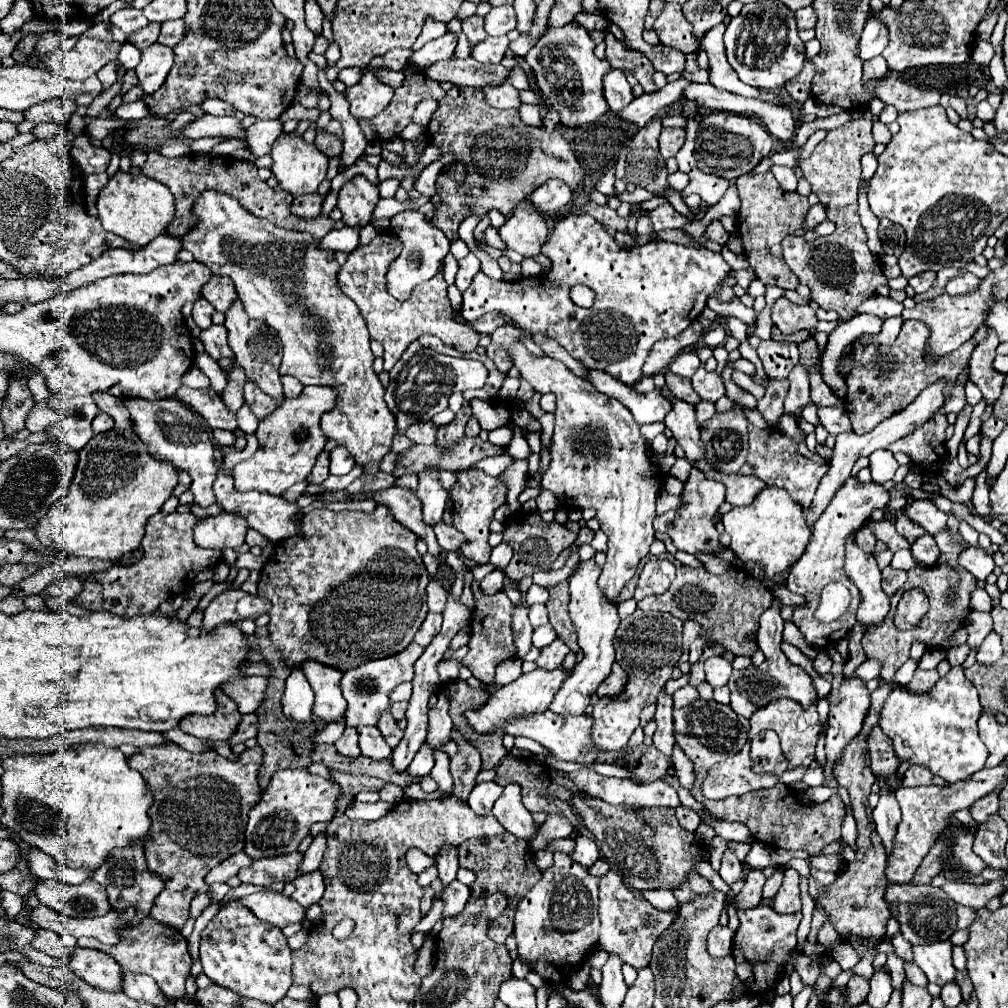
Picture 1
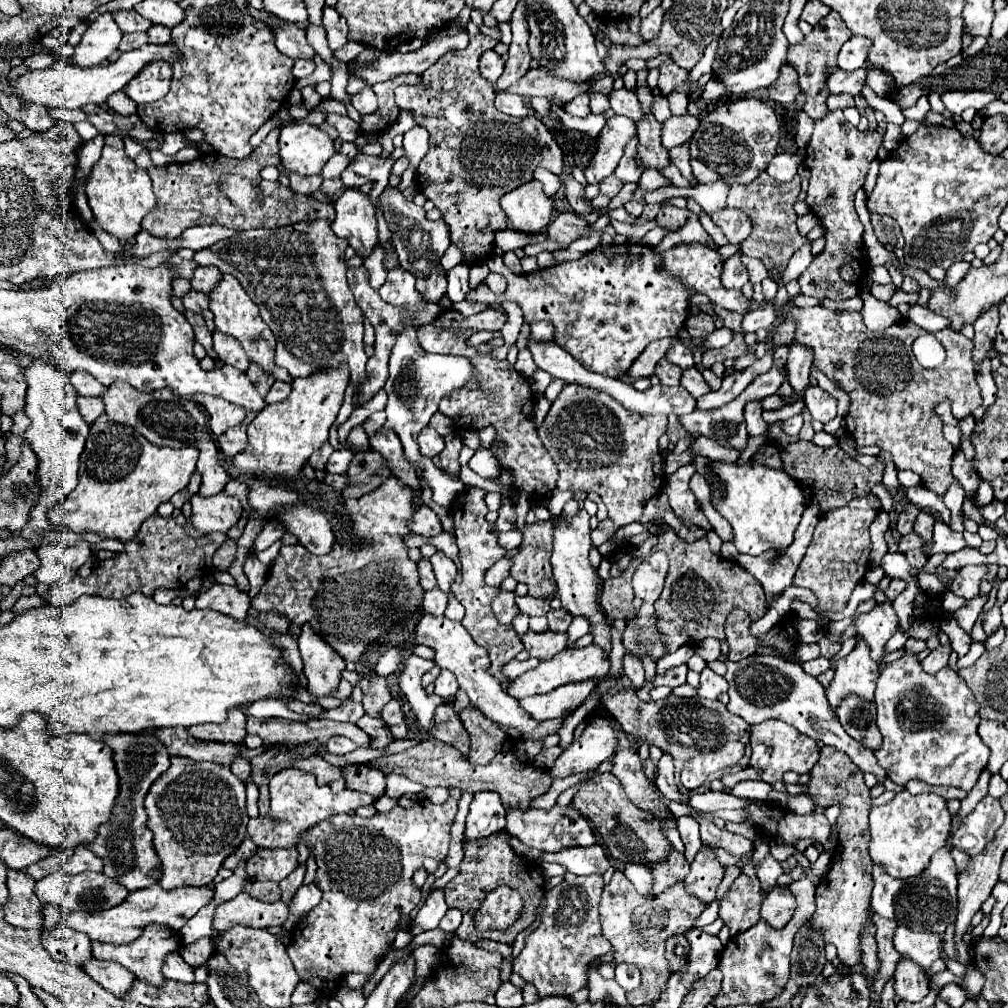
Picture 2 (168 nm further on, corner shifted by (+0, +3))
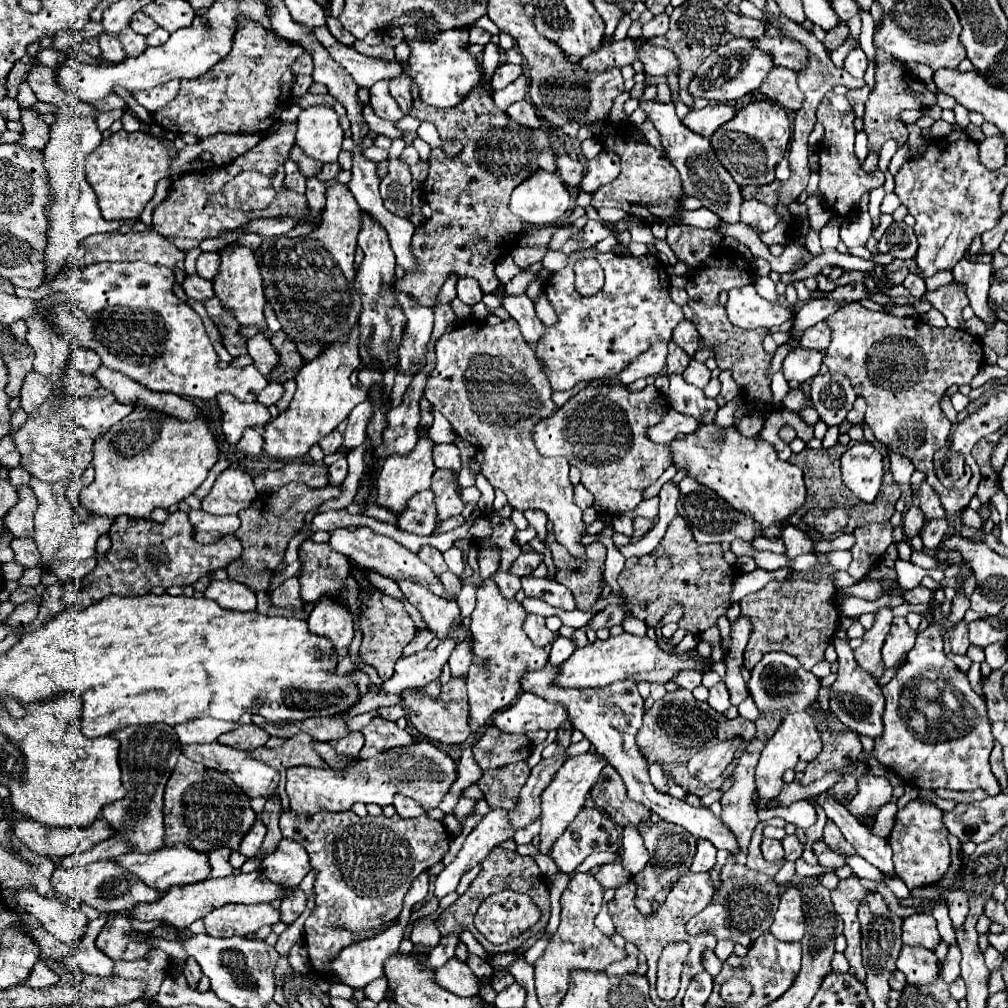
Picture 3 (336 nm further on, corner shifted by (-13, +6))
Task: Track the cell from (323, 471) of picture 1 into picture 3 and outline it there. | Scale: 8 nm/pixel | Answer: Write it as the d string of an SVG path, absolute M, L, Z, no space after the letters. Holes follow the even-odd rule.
M333 430L331 434L327 434L327 436L319 442L321 450L325 452L325 456L335 454L335 452L341 448L341 444L343 444L343 436L341 436L341 432L339 432L339 430Z

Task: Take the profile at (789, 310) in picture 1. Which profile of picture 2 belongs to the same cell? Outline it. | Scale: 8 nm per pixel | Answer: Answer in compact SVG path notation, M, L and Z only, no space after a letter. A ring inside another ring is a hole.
M790 307L788 317L794 317L798 321L796 339L804 341L808 347L814 349L814 367L820 369L828 379L836 381L848 395L850 395L850 409L846 419L846 431L856 441L856 445L876 445L882 451L892 455L892 461L896 469L910 469L922 477L922 485L930 481L942 481L942 475L938 475L942 469L950 469L952 457L956 449L944 439L942 435L942 419L934 413L934 405L952 399L952 413L958 420L968 416L982 405L980 389L974 381L974 361L972 361L972 341L966 339L962 333L954 333L950 329L938 331L938 341L946 349L946 359L936 369L924 369L914 353L912 343L916 337L926 333L926 329L914 325L908 319L896 321L884 331L870 331L862 323L860 311L832 311L824 307Z

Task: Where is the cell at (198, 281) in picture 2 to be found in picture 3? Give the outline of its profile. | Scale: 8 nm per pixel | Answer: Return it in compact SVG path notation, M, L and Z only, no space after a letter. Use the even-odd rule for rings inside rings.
M203 252L197 258L197 274L205 280L215 278L215 270L219 270L219 252Z

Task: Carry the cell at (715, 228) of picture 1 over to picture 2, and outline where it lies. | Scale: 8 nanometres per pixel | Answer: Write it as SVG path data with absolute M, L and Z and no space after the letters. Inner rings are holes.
M726 207L722 211L712 213L710 217L724 231L724 235L728 237L730 243L742 243L750 235L750 231L754 227L752 219L742 209Z

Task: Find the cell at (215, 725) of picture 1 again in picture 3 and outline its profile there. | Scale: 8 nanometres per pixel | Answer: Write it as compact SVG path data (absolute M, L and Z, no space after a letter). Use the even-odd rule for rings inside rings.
M251 722L251 724L239 724L235 730L221 734L217 740L219 744L231 746L235 750L251 750L263 746L269 740L269 734Z

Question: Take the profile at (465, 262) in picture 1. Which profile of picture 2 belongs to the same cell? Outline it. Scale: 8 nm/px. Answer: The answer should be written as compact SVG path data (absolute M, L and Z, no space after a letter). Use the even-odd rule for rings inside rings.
M456 265L454 269L450 269L446 295L452 303L464 301L468 295L468 271L470 271L470 267L466 267L466 265Z

